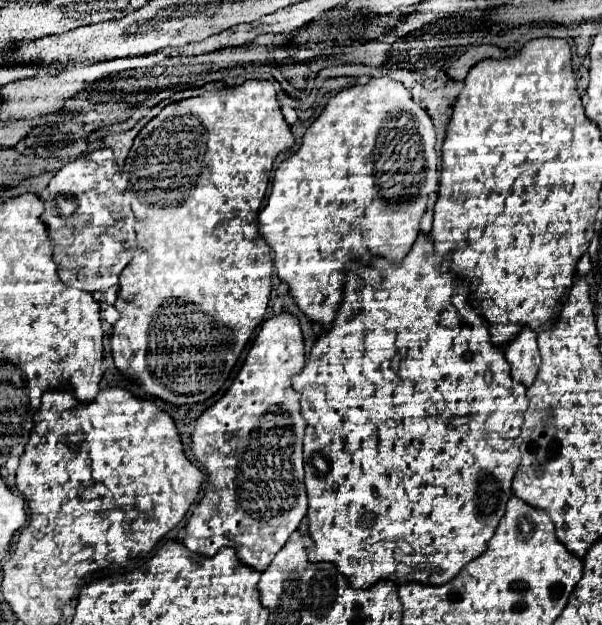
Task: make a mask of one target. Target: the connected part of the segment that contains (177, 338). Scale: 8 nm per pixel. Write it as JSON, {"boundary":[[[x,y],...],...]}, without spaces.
{"boundary":[[[245,81],[243,85],[239,85],[235,89],[223,89],[217,93],[207,93],[201,97],[171,103],[171,105],[163,107],[163,111],[153,121],[149,121],[141,129],[141,133],[135,137],[135,143],[129,151],[129,157],[127,157],[127,163],[123,169],[123,177],[125,177],[127,191],[131,197],[131,207],[133,207],[133,213],[137,219],[135,233],[137,233],[139,243],[147,243],[147,249],[141,249],[139,255],[133,257],[133,261],[123,269],[123,273],[119,277],[119,293],[117,293],[117,303],[115,303],[115,309],[119,311],[119,319],[113,325],[111,353],[113,353],[113,361],[115,361],[115,367],[119,369],[119,373],[129,377],[131,381],[139,383],[147,395],[161,399],[161,397],[165,397],[165,393],[173,393],[173,389],[177,389],[179,401],[183,405],[185,405],[185,391],[193,393],[193,397],[197,397],[197,403],[211,399],[215,393],[219,393],[225,387],[225,381],[229,379],[231,371],[235,369],[245,345],[253,337],[259,323],[265,319],[267,303],[269,303],[269,295],[271,295],[273,257],[271,257],[269,245],[265,245],[263,237],[259,235],[257,215],[259,215],[277,155],[287,153],[293,145],[295,145],[295,141],[293,141],[291,129],[281,115],[275,87],[269,81]]]}

